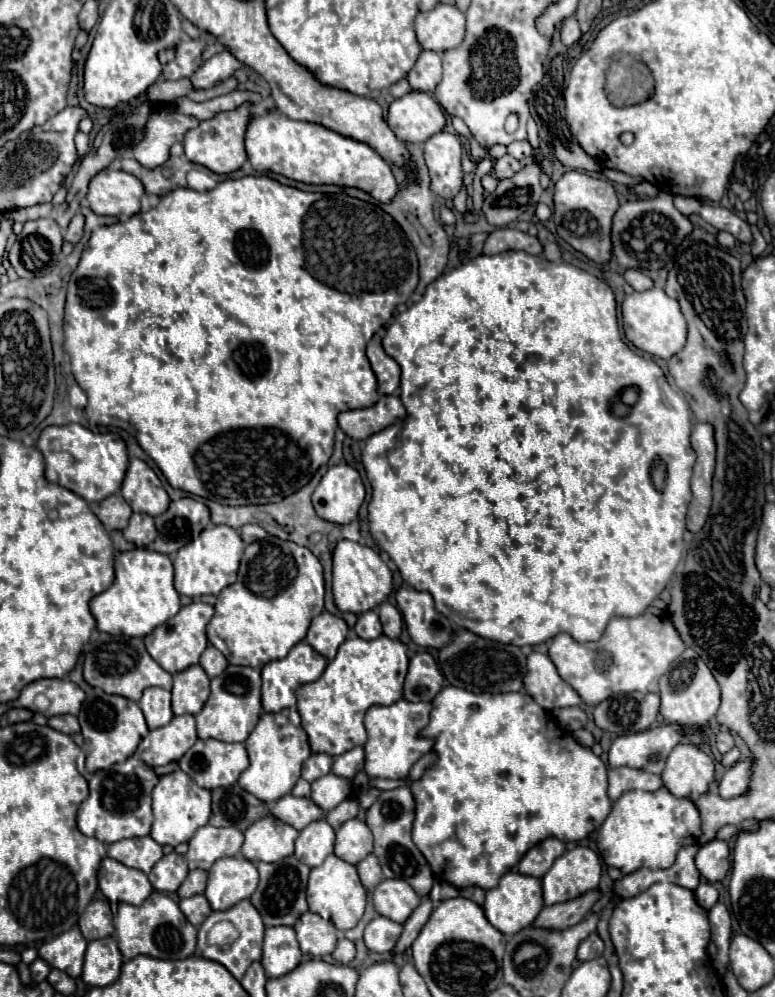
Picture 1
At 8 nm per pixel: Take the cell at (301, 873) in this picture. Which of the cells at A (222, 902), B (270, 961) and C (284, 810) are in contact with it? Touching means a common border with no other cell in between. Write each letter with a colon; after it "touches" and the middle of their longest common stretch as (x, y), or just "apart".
A: touches (258, 879)
B: touches (279, 925)
C: apart

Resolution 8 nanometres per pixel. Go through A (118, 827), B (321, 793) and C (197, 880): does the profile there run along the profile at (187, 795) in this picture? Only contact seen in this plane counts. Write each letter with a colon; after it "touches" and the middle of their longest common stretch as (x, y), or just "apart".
A: touches (151, 806)
B: apart
C: apart

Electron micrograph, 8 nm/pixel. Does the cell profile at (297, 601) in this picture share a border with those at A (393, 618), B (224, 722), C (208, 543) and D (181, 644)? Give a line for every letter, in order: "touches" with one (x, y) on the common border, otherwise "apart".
A: apart
B: touches (245, 665)
C: touches (237, 572)
D: touches (213, 613)

